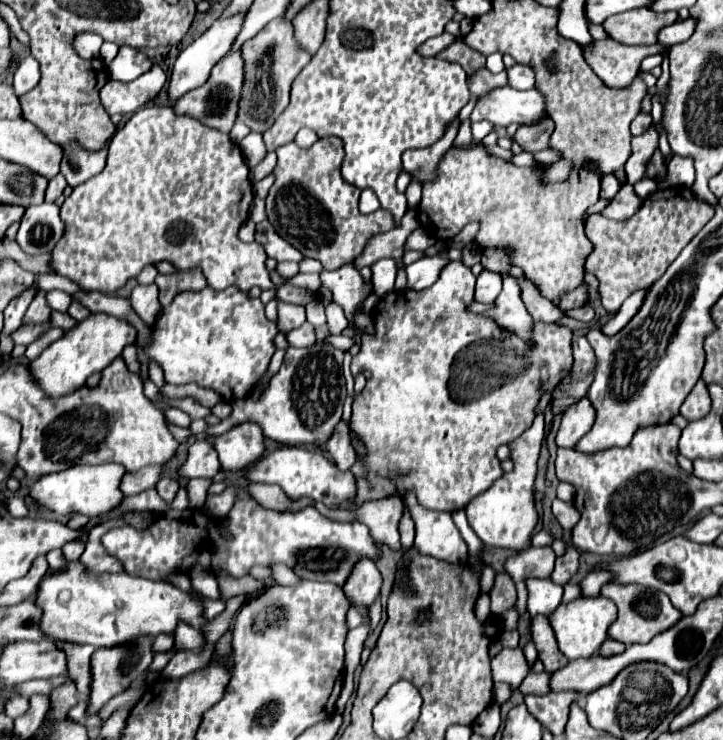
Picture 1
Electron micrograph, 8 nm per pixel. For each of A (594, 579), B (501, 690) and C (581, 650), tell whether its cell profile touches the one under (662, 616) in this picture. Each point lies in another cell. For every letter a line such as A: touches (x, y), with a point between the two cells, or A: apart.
A: touches (602, 585)
B: apart
C: touches (616, 608)

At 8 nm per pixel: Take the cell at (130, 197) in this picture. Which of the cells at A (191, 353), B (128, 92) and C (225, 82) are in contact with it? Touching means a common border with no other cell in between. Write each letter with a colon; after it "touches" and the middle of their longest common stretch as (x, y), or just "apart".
A: touches (227, 288)
B: touches (141, 108)
C: touches (198, 121)

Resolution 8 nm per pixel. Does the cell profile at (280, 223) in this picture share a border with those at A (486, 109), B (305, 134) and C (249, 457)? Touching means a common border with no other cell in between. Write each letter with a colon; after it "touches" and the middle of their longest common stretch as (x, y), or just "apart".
A: apart
B: touches (304, 147)
C: apart

